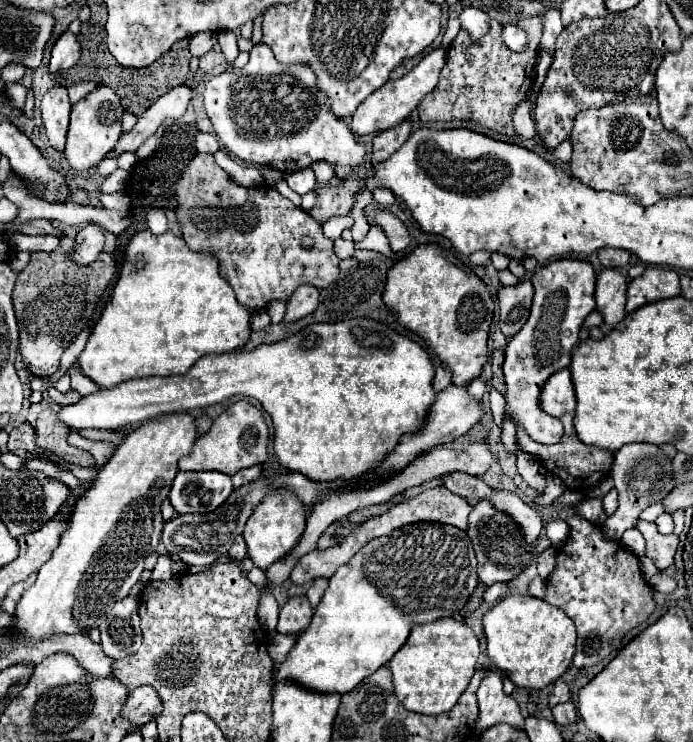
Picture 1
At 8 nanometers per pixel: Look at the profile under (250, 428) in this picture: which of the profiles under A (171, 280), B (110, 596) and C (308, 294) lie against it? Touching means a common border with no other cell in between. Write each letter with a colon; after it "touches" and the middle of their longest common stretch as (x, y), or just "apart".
A: apart
B: touches (186, 454)
C: apart

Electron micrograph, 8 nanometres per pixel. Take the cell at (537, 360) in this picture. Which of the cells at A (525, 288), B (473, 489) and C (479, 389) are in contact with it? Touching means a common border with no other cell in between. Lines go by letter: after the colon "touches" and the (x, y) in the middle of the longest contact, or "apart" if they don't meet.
A: touches (529, 309)
B: apart
C: apart

